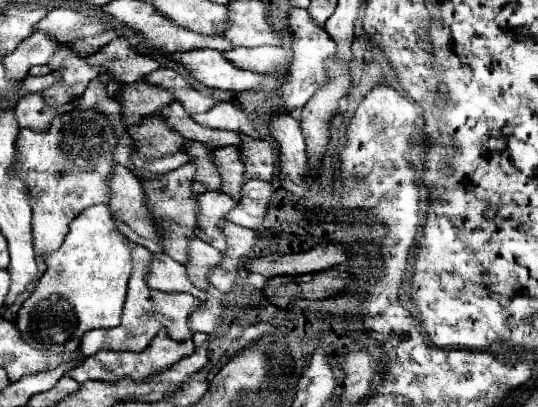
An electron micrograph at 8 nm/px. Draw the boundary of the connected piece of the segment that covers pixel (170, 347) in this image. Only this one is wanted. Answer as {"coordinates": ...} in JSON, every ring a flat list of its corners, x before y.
{"coordinates":[[160,329,160,333,154,337,154,341,150,343,150,347,146,347,142,353,114,353,114,351,102,351,96,353,94,357,86,357,80,365,72,367,66,375,72,377,78,383,86,383,86,381,120,381,124,377,130,377,134,381,146,381,148,377,160,375,162,371,170,369,176,361,188,357,190,353,194,353,194,345,184,345,178,343,174,339,168,337,166,329]]}

